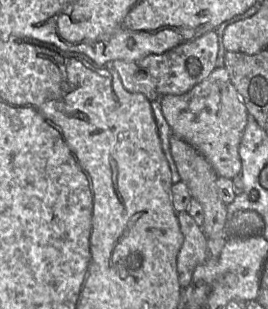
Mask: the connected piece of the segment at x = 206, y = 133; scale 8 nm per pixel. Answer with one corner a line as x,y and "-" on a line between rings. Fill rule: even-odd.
216,67
207,78
184,94
160,96
160,103
172,135
198,150
219,177
232,179
240,174
239,145
247,124
248,110
225,67

